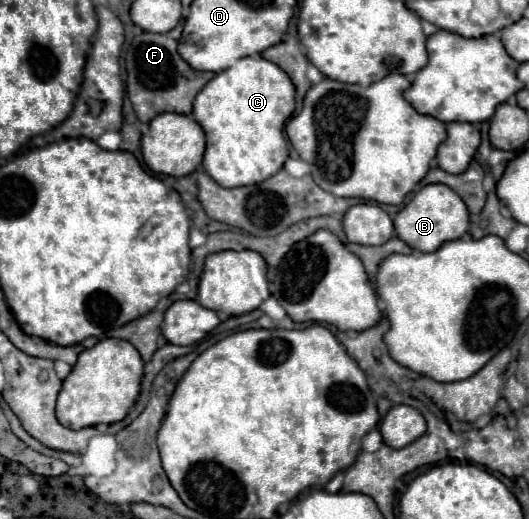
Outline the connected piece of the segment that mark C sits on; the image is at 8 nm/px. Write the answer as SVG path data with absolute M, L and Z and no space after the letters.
M248 56L238 60L232 68L218 72L196 96L192 116L202 126L206 136L204 152L204 170L224 188L250 186L264 182L274 176L288 158L288 146L284 140L284 124L296 110L296 88L288 74L274 62L264 60L262 56Z

